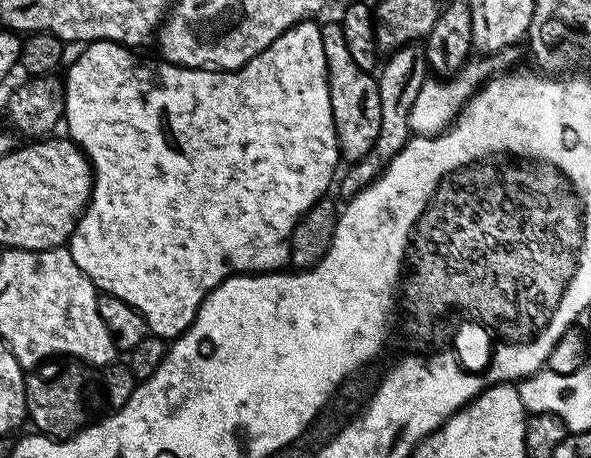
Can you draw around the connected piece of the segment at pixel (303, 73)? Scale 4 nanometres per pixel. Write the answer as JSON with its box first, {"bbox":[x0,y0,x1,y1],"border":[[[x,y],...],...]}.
{"bbox":[64,19,340,342],"border":[[[313,19],[304,20],[301,24],[295,24],[293,28],[288,29],[284,34],[280,34],[280,38],[276,38],[268,45],[263,52],[256,54],[242,68],[233,70],[211,70],[209,68],[182,68],[178,64],[168,64],[165,62],[157,62],[153,64],[150,60],[141,60],[138,57],[137,51],[131,50],[125,44],[117,44],[111,40],[96,40],[92,44],[87,44],[81,49],[82,53],[74,60],[74,65],[70,69],[65,69],[64,87],[66,90],[66,110],[64,113],[64,128],[67,128],[69,139],[73,140],[86,157],[90,159],[90,167],[94,169],[94,188],[90,192],[90,202],[86,205],[86,211],[82,213],[82,217],[78,219],[78,224],[74,228],[74,232],[70,235],[68,247],[72,258],[76,258],[76,266],[80,266],[80,270],[84,270],[84,274],[94,283],[94,287],[99,293],[107,296],[115,296],[116,298],[124,298],[124,302],[128,302],[128,306],[132,306],[146,320],[147,329],[153,335],[161,336],[163,340],[170,342],[185,332],[186,327],[193,322],[198,313],[198,307],[206,301],[207,294],[216,286],[220,286],[224,280],[230,276],[240,276],[243,274],[257,274],[260,272],[277,272],[287,267],[290,258],[290,235],[294,233],[294,228],[298,224],[298,219],[309,210],[318,200],[323,199],[327,195],[326,192],[331,191],[332,185],[336,180],[336,173],[339,171],[340,153],[338,151],[338,139],[336,138],[336,130],[334,129],[334,119],[332,118],[332,102],[328,94],[328,74],[326,73],[326,59],[324,58],[324,42],[322,41],[322,29]]]}

